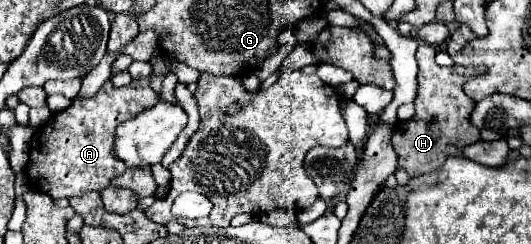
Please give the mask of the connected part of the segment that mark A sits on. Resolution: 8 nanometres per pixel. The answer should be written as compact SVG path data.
M132 80L128 86L116 88L112 82L104 82L102 88L90 98L76 98L72 104L42 124L30 142L30 160L24 174L30 186L58 198L72 198L92 190L106 188L114 178L124 174L126 166L112 158L112 134L120 122L134 118L136 114L156 106L156 92L148 80Z

